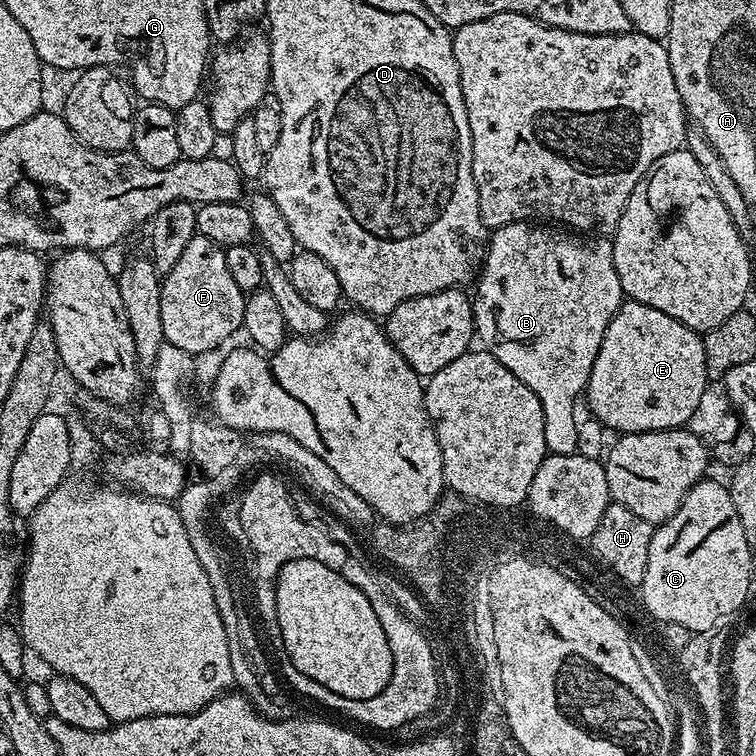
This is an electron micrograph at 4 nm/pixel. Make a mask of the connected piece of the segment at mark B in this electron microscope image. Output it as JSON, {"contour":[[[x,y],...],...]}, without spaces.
{"contour":[[[521,222],[510,226],[502,226],[491,233],[486,245],[482,271],[478,276],[479,280],[480,285],[477,286],[476,296],[474,292],[474,299],[472,300],[472,313],[476,319],[476,336],[479,343],[481,340],[484,343],[481,345],[487,352],[494,358],[498,358],[498,362],[502,362],[502,366],[506,366],[506,370],[510,370],[510,374],[514,374],[514,378],[518,378],[518,382],[525,384],[536,395],[542,406],[544,417],[566,415],[575,406],[576,399],[579,396],[581,399],[582,393],[587,389],[590,370],[594,366],[594,358],[598,358],[602,338],[606,334],[614,314],[626,300],[622,290],[622,282],[618,278],[618,270],[614,266],[611,239],[595,234],[573,234],[571,231],[561,230],[556,226],[545,226],[540,222]]]}

